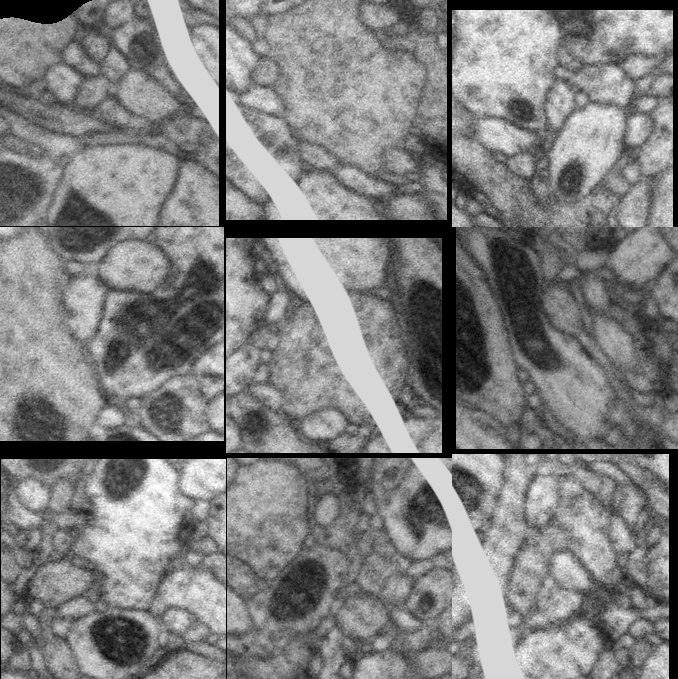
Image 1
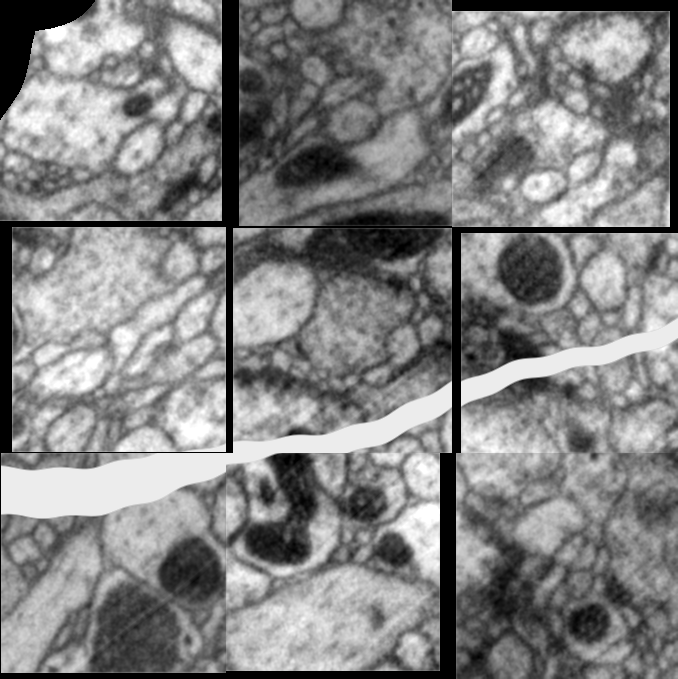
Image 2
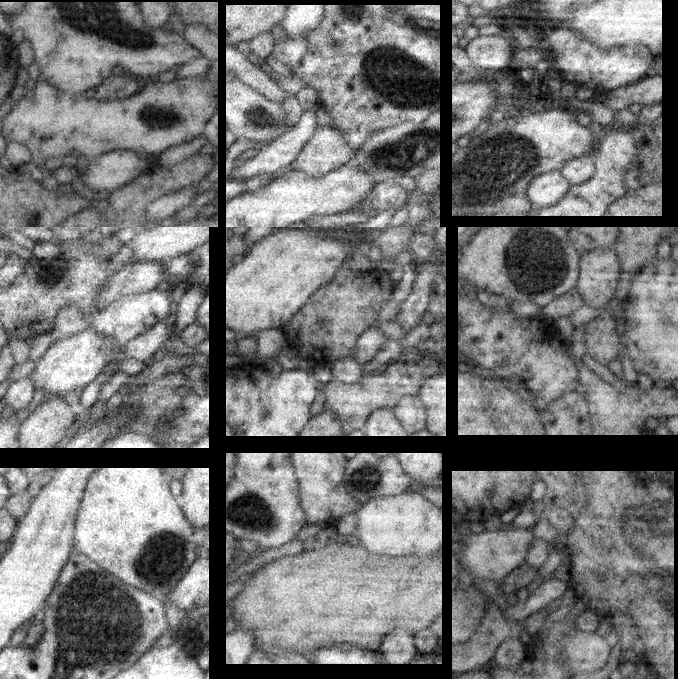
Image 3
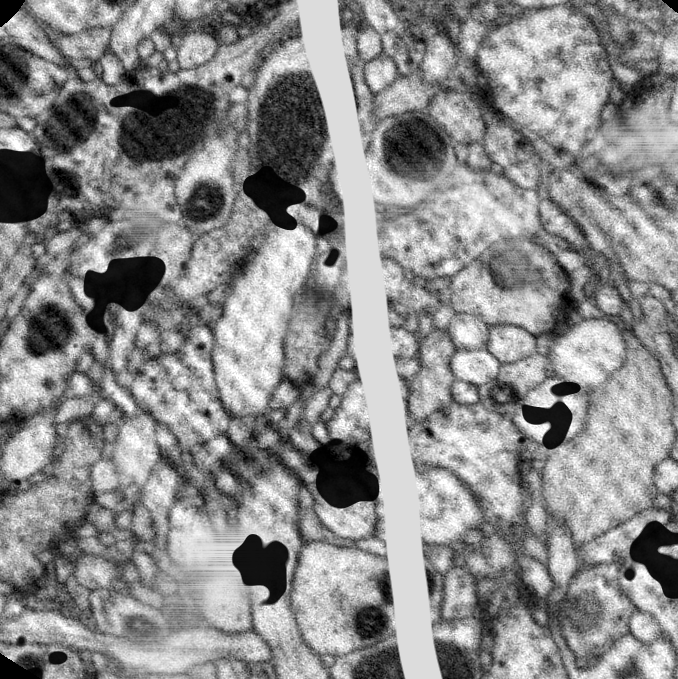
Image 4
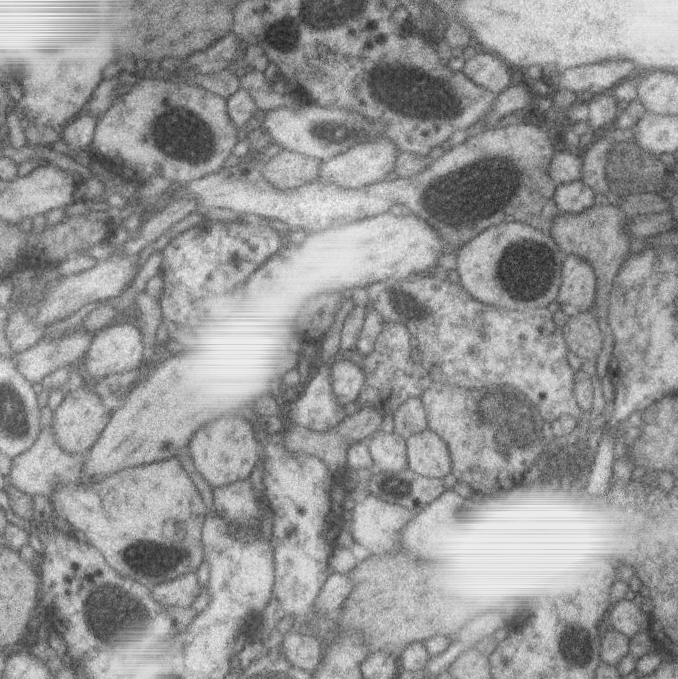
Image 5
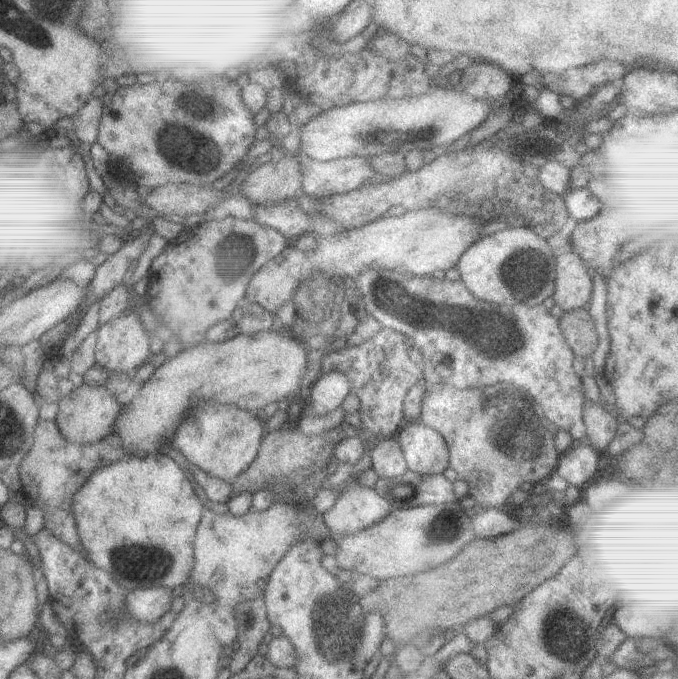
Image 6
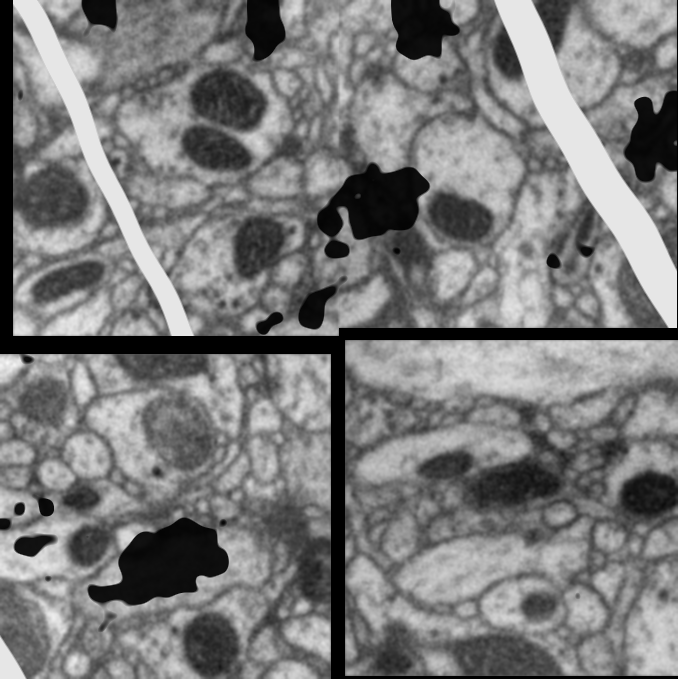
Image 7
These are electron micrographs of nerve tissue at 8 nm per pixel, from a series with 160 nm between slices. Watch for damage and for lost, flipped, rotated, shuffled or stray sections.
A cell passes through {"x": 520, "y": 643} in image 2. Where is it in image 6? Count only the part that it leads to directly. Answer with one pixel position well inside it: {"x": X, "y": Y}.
{"x": 464, "y": 671}

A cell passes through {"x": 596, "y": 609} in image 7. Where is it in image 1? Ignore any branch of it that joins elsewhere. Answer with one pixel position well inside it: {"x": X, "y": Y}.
{"x": 431, "y": 594}

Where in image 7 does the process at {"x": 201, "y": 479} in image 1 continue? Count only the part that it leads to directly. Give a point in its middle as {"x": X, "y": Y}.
{"x": 88, "y": 456}

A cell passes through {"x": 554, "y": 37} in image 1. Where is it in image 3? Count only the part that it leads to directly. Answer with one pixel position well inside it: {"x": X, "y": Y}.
{"x": 50, "y": 124}

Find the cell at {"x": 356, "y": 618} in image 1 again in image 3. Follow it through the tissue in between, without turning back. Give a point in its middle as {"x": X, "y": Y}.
{"x": 602, "y": 340}

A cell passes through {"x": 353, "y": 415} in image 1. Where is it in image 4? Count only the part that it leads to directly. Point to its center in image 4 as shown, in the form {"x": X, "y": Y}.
{"x": 305, "y": 340}

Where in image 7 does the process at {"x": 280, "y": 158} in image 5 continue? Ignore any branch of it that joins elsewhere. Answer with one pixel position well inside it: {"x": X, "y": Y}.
{"x": 282, "y": 178}

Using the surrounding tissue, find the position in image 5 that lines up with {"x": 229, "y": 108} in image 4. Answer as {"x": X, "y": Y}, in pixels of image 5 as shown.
{"x": 464, "y": 122}

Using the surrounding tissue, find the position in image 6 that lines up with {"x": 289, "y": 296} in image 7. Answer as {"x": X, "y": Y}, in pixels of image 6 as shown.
{"x": 269, "y": 304}

